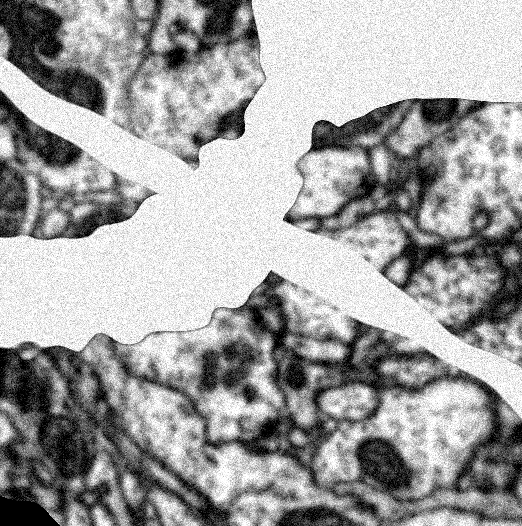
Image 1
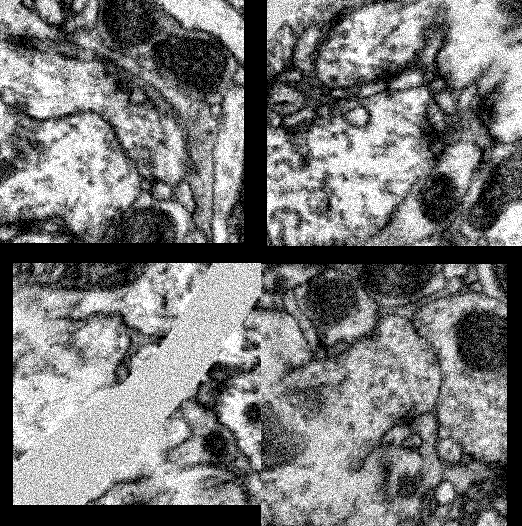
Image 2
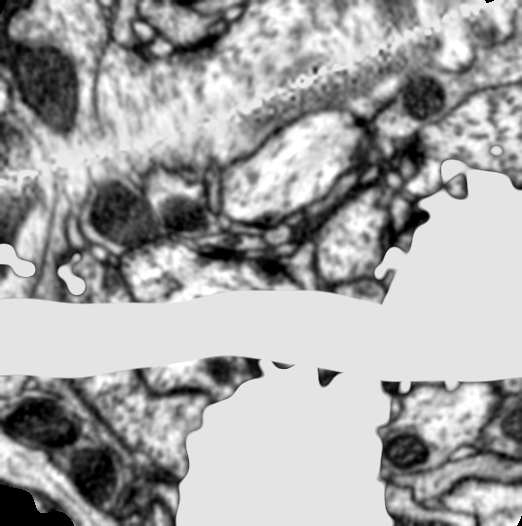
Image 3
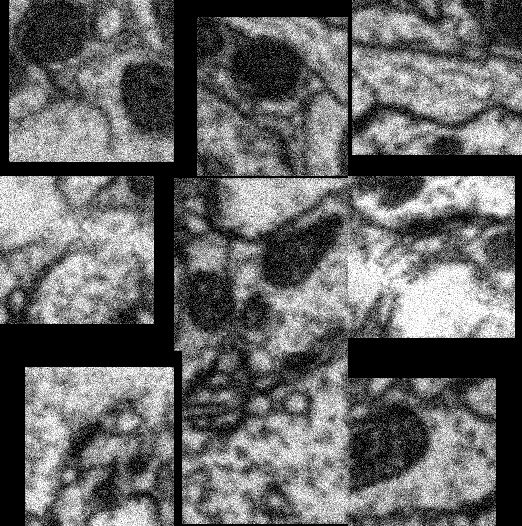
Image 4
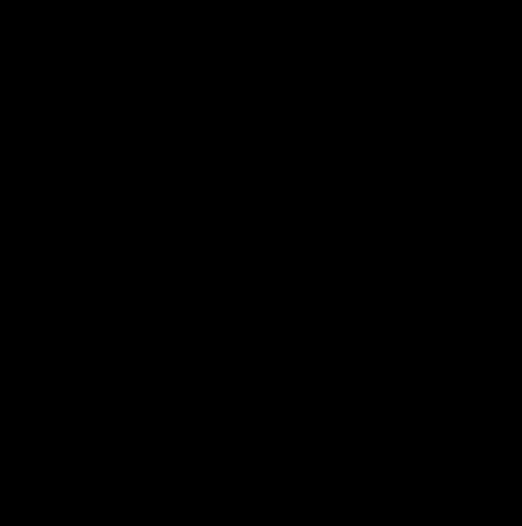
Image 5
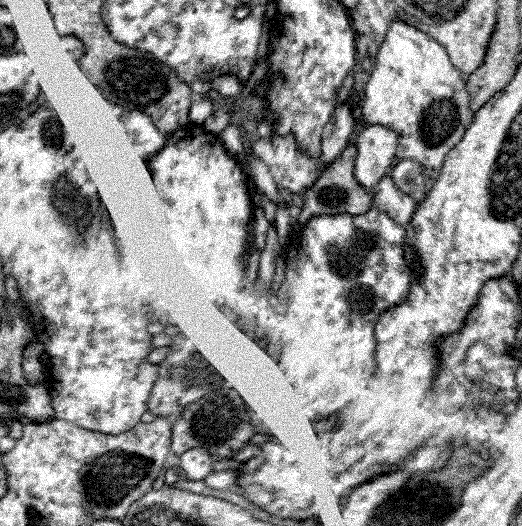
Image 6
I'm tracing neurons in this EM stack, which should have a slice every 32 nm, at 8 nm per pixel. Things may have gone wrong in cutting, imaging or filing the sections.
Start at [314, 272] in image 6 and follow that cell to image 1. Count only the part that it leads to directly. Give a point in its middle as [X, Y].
[220, 351]

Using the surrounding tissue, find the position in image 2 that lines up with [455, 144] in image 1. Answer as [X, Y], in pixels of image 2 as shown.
[410, 168]

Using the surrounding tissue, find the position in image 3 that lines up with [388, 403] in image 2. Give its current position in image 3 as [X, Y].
[153, 89]

